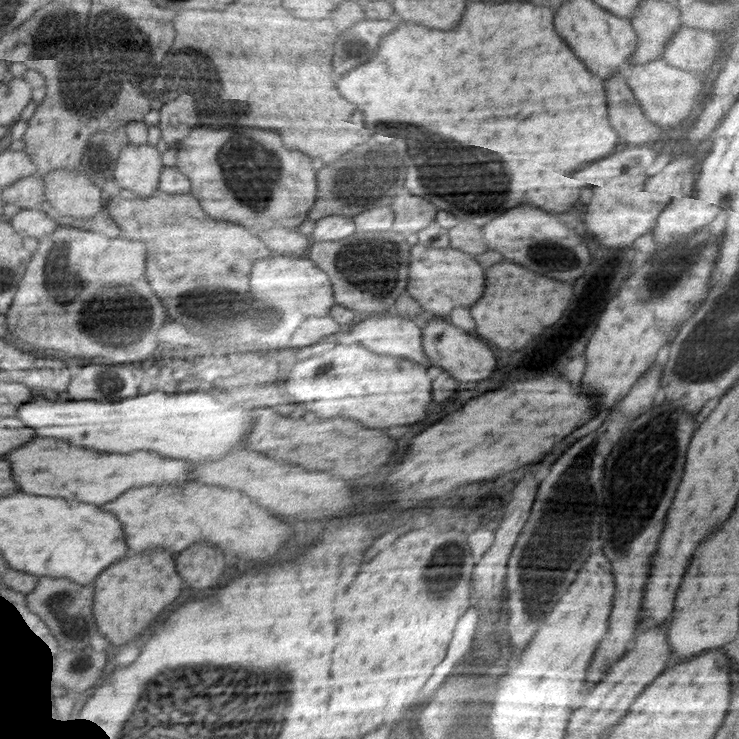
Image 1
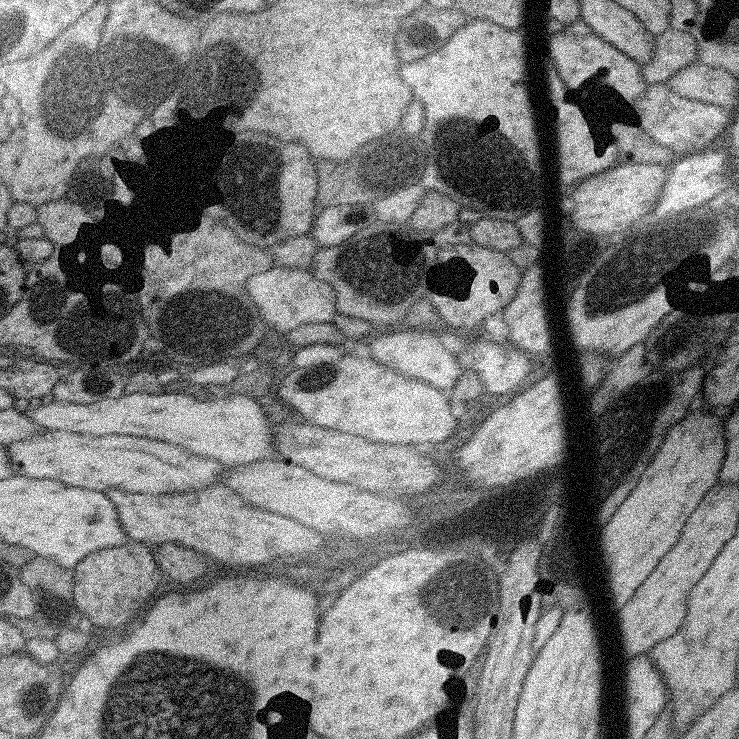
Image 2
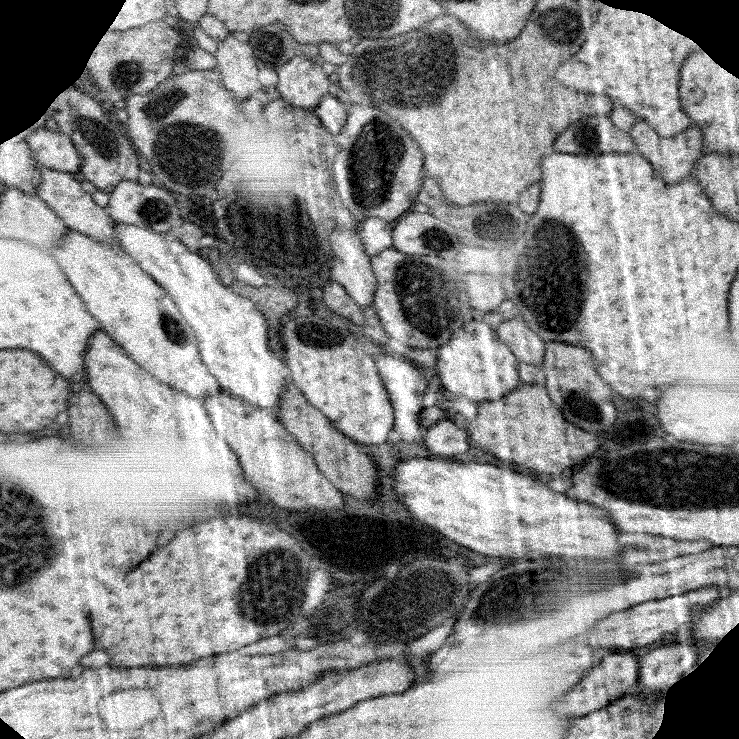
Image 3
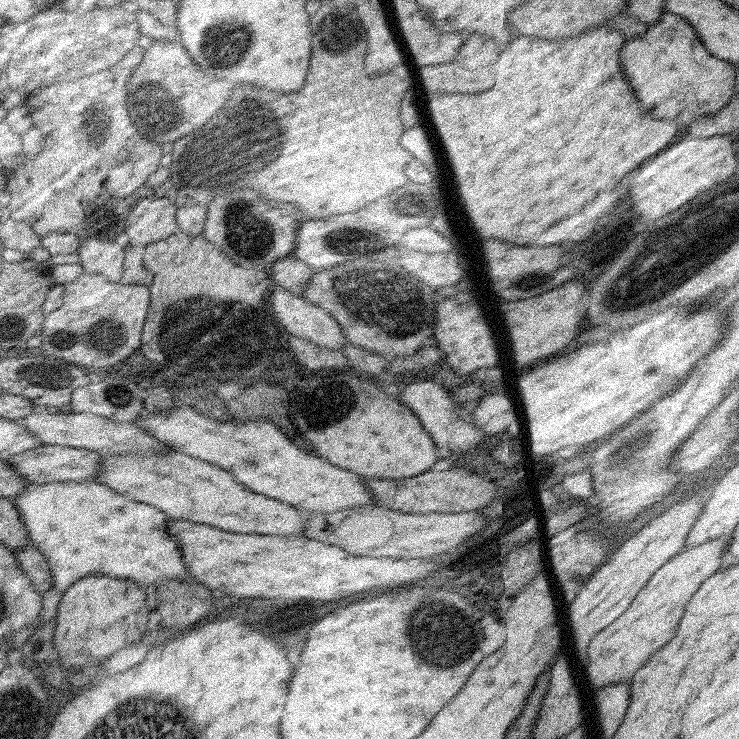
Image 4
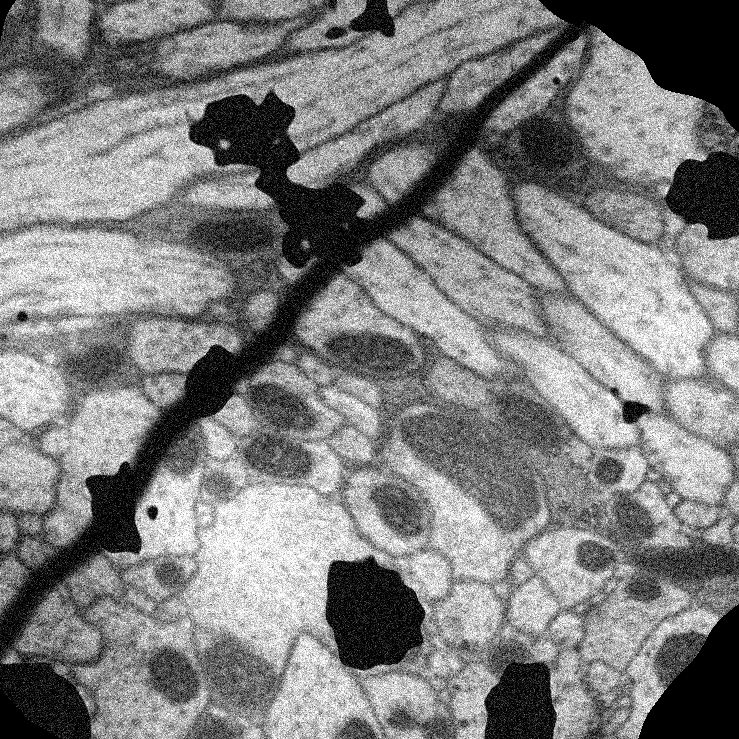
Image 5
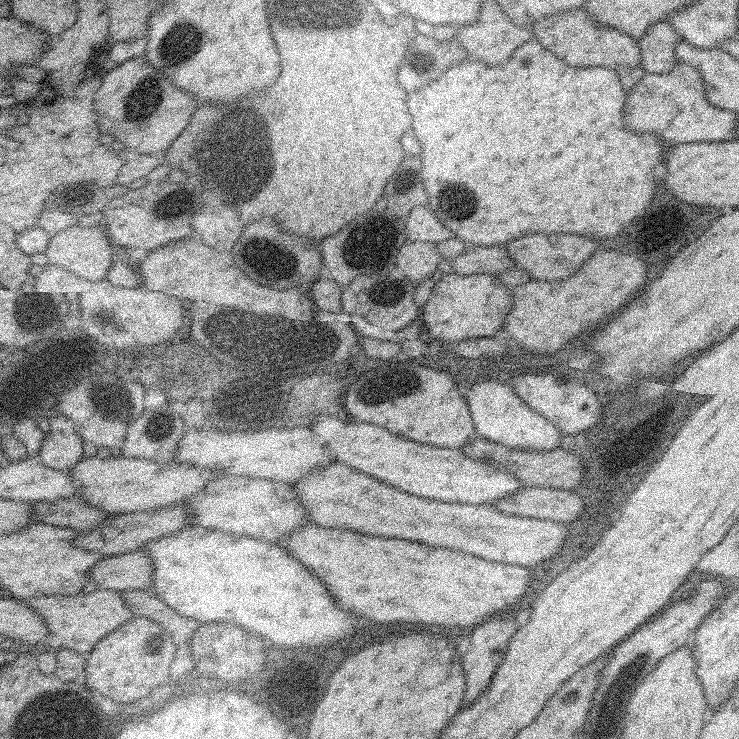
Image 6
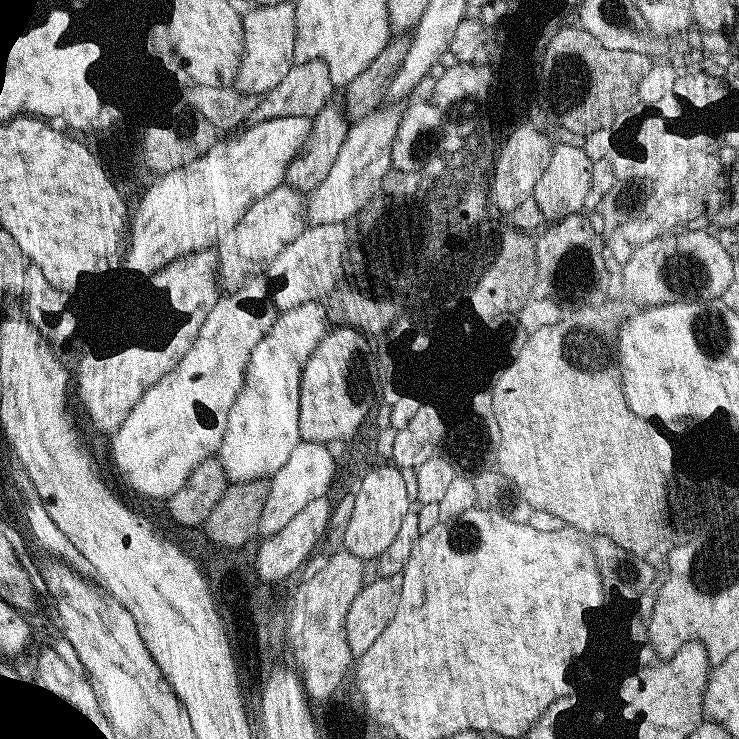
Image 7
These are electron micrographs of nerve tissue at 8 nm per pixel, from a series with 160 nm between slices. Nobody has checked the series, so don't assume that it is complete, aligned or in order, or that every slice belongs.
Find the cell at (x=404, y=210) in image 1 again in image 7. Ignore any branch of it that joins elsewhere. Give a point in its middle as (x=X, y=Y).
(x=433, y=478)

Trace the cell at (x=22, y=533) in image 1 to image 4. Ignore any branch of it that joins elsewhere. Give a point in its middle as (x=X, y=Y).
(x=86, y=528)

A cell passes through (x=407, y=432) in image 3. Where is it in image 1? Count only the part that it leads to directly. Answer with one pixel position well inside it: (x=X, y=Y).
(x=396, y=336)

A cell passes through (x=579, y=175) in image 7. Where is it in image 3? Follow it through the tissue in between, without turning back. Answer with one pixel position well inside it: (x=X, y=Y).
(x=234, y=59)

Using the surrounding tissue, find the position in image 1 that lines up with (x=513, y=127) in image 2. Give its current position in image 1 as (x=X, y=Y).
(x=461, y=133)

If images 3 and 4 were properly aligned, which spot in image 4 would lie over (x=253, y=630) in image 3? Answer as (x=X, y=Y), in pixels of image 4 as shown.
(x=462, y=662)

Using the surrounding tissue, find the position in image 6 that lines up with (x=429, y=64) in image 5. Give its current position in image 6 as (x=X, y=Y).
(x=496, y=675)

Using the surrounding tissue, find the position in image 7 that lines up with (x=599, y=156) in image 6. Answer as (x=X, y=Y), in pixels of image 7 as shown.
(x=451, y=677)

